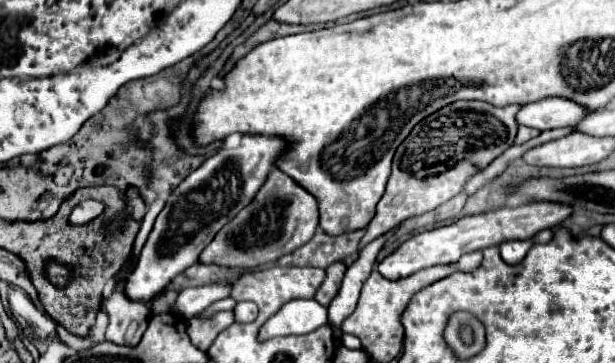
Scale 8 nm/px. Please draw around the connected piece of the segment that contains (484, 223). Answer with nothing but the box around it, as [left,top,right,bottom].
[377,201,573,281]

